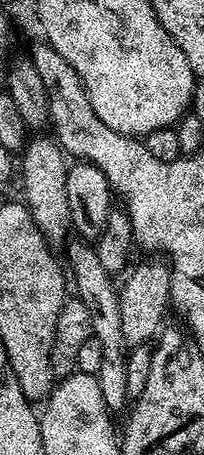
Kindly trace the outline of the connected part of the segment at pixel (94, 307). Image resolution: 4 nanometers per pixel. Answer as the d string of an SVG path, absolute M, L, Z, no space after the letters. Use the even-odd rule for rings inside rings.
M74 238L65 245L65 248L67 260L65 263L72 277L73 291L75 288L78 291L75 292L77 299L82 300L84 306L88 306L88 314L92 314L93 335L100 342L100 346L104 346L104 362L97 374L100 394L104 394L104 402L111 413L118 414L122 407L123 409L127 407L131 399L128 394L128 374L126 373L128 345L124 338L124 330L120 330L119 289L116 287L115 277L108 270L104 270L104 266L100 263L100 254L93 243ZM68 263L70 263L70 268Z

